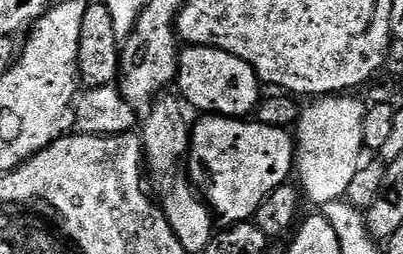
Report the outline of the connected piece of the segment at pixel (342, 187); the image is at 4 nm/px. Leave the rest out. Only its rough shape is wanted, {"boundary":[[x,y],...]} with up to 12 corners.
{"boundary":[[311,100],[296,177],[315,207],[343,200],[363,163],[365,104]]}

